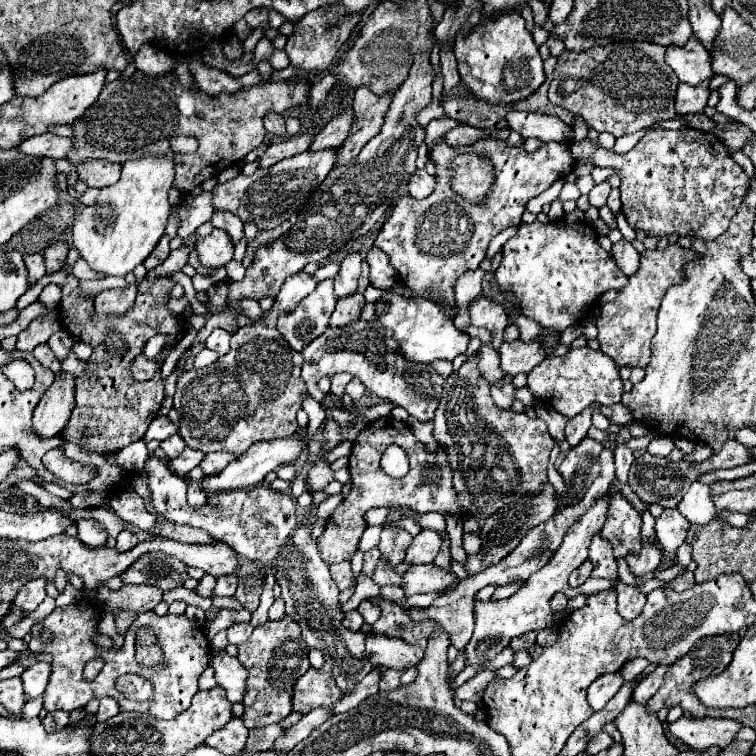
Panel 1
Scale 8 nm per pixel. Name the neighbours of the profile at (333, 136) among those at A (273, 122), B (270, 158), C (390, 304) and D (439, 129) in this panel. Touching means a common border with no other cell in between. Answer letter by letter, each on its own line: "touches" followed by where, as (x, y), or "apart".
A: apart
B: touches (310, 141)
C: apart
D: apart

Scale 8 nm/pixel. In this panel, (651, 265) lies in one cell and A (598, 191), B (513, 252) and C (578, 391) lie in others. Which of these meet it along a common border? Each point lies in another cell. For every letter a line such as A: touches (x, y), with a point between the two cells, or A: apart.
A: apart
B: touches (626, 283)
C: touches (611, 357)

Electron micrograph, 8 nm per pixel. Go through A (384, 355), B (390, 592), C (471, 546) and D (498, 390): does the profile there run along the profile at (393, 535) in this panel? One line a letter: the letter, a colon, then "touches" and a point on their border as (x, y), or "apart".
A: apart
B: apart
C: apart
D: apart

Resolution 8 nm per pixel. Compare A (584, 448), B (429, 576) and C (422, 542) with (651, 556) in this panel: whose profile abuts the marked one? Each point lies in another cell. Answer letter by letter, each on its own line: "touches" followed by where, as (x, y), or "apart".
A: apart
B: apart
C: apart

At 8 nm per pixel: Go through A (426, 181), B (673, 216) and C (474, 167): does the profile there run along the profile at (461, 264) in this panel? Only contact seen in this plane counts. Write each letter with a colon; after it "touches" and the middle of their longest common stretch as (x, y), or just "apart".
A: touches (428, 195)
B: touches (571, 154)
C: touches (489, 184)

